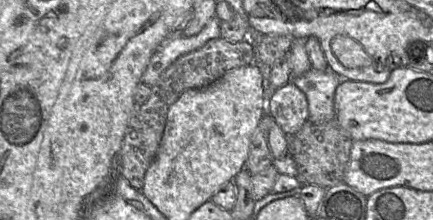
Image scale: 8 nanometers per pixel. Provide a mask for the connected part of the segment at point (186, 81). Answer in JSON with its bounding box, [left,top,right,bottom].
[119,36,254,191]

